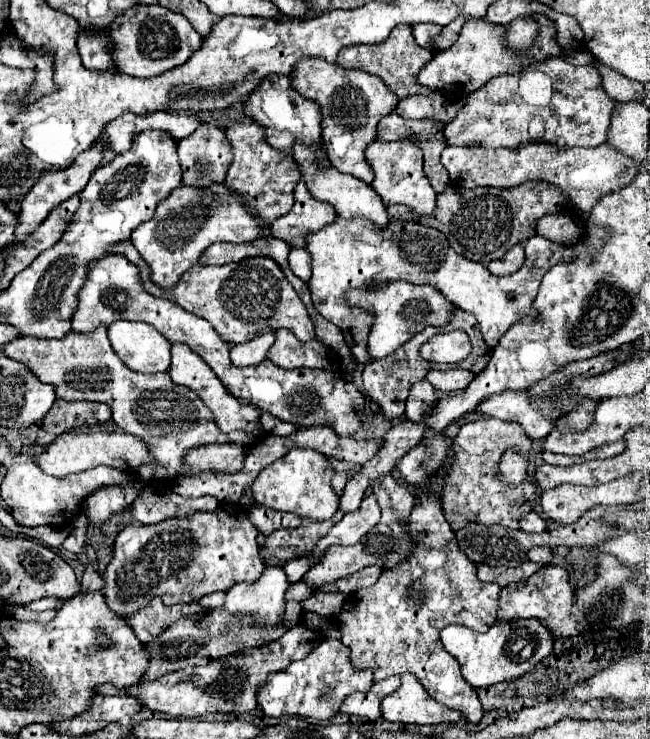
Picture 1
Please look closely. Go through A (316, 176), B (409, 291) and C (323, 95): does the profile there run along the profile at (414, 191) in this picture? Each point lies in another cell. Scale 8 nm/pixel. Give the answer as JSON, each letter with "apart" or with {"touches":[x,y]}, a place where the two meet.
{"A":{"touches":[378,195]},"B":"apart","C":{"touches":[368,162]}}

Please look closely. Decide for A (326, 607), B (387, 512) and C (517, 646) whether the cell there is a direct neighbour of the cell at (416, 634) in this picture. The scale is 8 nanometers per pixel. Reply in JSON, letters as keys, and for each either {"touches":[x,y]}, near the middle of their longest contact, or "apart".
{"A":{"touches":[342,607]},"B":{"touches":[397,563]},"C":{"touches":[452,655]}}

